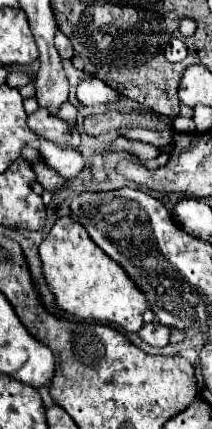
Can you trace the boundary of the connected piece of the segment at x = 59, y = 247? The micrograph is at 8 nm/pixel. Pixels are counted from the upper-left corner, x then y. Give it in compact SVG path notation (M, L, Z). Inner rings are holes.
M60 218L52 226L46 240L40 244L40 258L44 264L46 282L52 286L56 304L78 318L94 318L102 324L114 326L118 330L136 332L142 328L142 314L148 308L146 296L130 278L122 266L118 266L108 254L102 254L94 240L88 238L80 222L72 218Z

